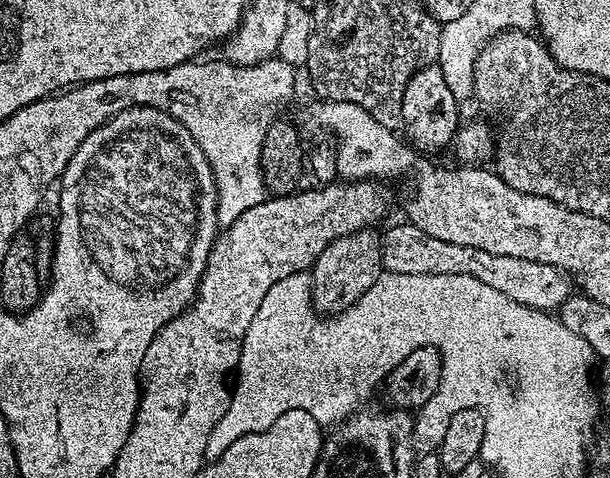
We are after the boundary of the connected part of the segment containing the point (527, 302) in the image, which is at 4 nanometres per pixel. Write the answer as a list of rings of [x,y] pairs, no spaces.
[[[402,224],[382,234],[386,272],[397,275],[469,275],[525,307],[544,311],[558,310],[573,296],[572,278],[549,263],[516,259],[514,255],[489,255],[489,251],[481,251],[481,247],[461,247],[461,243],[449,243],[449,239],[433,239],[433,235],[425,235],[421,227]]]

